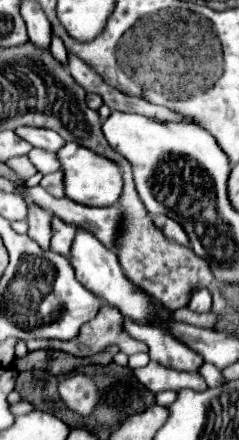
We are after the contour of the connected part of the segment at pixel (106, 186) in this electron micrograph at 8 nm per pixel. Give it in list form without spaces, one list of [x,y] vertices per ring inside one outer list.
[[[68,142],[60,152],[58,158],[62,162],[64,170],[64,184],[66,184],[66,196],[70,200],[76,200],[80,204],[88,206],[114,206],[122,194],[122,172],[120,166],[76,142]]]

